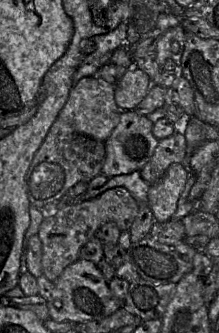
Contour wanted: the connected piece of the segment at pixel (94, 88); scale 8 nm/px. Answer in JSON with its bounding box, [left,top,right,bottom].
[59,77,126,142]

